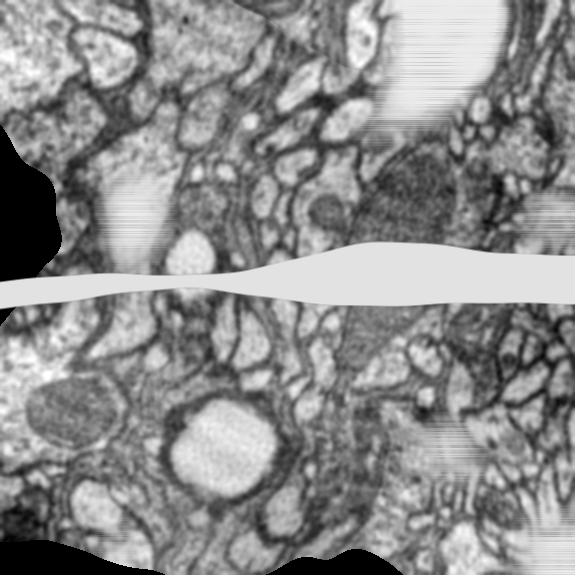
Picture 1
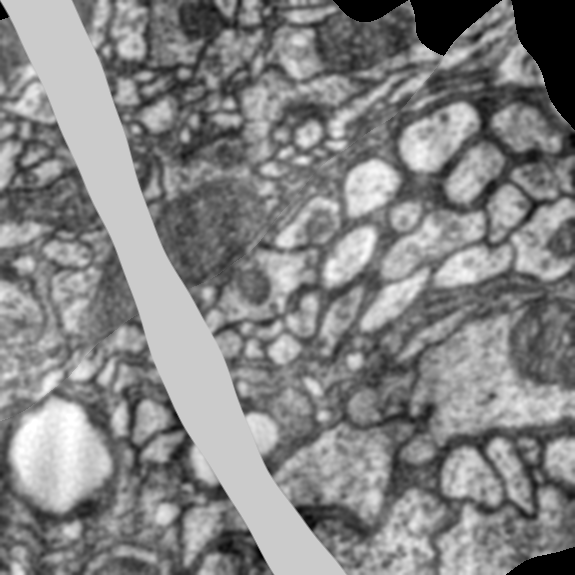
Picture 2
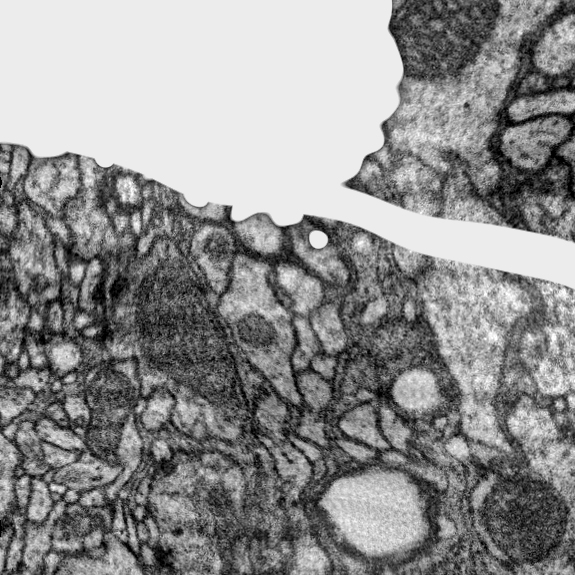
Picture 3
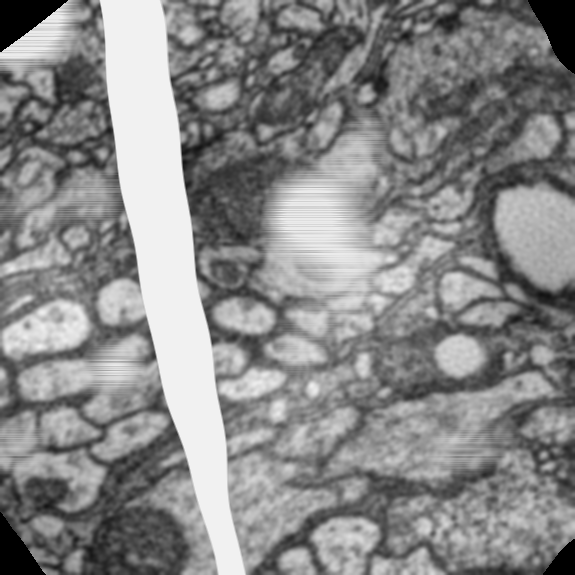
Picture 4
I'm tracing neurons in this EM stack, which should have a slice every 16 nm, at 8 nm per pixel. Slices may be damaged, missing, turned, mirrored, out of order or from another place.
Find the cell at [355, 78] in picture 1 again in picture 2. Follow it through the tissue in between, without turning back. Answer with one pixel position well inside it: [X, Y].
[440, 232]

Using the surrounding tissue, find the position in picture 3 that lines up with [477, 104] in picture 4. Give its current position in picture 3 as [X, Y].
[242, 542]

